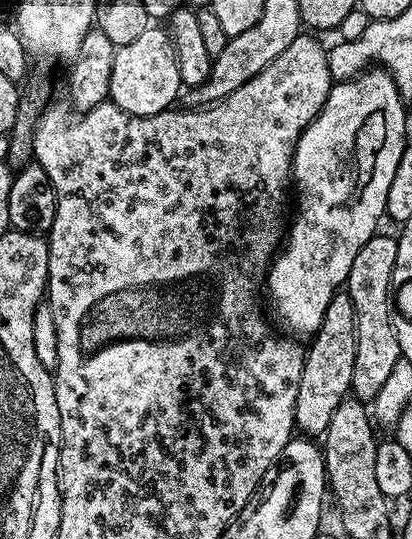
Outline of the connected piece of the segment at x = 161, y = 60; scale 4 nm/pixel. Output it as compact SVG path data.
M149 26L138 41L116 48L114 73L110 73L109 100L131 115L157 115L173 106L176 94L182 91L180 70L172 37L163 26Z

